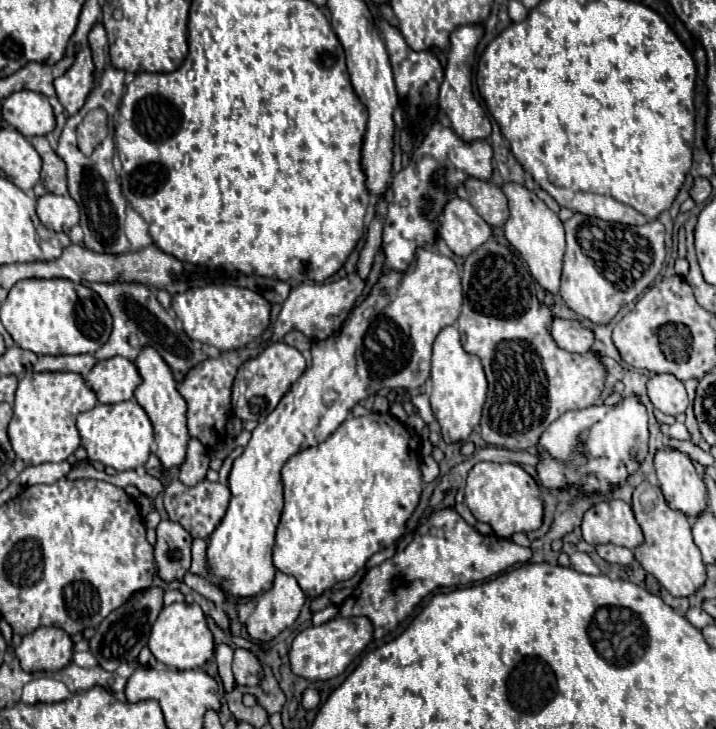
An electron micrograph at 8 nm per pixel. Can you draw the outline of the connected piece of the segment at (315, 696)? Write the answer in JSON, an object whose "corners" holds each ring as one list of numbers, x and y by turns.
{"corners":[[314,688,304,690,304,694,302,694,302,706,304,706,304,710,318,708,318,704,320,704,320,694]]}

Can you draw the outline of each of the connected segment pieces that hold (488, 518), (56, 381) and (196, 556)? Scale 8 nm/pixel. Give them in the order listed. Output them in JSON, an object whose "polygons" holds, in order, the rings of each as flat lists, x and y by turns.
{"polygons":[[[478,462,468,472,464,502,476,520,490,524,492,530,502,538,510,538,516,532,538,530,542,524,540,488,536,480,518,464]],[[26,372,18,382,14,416,8,426,8,436,16,452,15,470,20,473,26,464,38,466,44,462,68,460,80,446,76,416,96,406,96,394,84,384,84,378,74,372]],[[202,538,192,540,192,574,206,576,206,542]]]}

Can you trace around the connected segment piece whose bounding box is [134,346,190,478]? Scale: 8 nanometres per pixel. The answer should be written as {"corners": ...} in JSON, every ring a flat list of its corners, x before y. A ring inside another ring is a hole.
{"corners":[[144,348,140,356,136,358,136,366,140,372,142,382,138,384,134,398,136,402,146,410,152,426,154,426,154,436,156,436,156,450,154,454,158,456,162,464,162,476,168,478,172,468,180,468,186,462,186,450,188,450,188,426,186,426,186,400,178,394,176,382,172,378,170,368,166,362,160,358,160,354,154,348]]}

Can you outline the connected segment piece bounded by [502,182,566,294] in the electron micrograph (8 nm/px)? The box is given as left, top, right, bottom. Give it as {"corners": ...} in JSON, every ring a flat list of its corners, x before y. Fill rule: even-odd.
{"corners":[[504,184,502,186,506,198,508,198,508,206,510,206,510,218,504,226,504,234,508,238,508,242,522,254,522,258,526,260,532,278,550,294,558,294,560,292,560,276,562,276,562,266,564,266,564,226,558,218,558,214,554,214,534,192,530,192,528,188,520,186,520,184]]}

